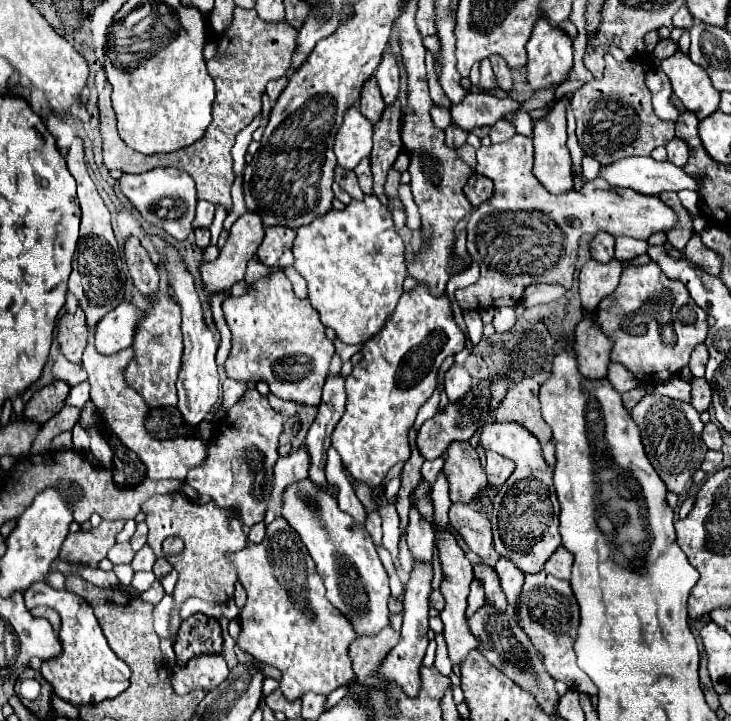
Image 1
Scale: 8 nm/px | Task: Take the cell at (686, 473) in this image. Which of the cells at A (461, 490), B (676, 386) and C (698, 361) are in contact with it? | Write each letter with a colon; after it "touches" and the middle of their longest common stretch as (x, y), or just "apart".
A: apart
B: touches (670, 396)
C: apart

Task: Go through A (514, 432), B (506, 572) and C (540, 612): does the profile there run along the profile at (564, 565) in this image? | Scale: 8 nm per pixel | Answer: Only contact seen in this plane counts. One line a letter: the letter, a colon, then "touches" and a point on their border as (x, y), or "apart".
A: touches (551, 555)
B: apart
C: touches (555, 576)

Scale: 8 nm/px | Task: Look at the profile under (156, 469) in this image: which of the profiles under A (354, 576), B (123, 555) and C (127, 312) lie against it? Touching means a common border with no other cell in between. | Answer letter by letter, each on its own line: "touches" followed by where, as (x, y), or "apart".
A: apart
B: apart
C: touches (107, 353)

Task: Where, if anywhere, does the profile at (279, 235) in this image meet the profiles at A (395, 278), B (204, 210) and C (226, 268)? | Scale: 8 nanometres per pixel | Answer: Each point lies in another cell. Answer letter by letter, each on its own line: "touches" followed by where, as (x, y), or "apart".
A: touches (292, 246)
B: apart
C: touches (261, 241)

